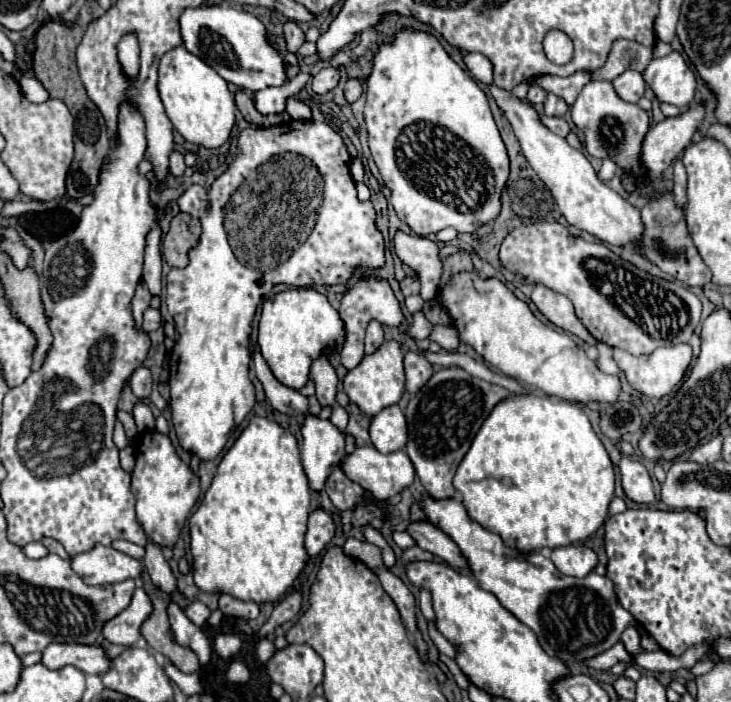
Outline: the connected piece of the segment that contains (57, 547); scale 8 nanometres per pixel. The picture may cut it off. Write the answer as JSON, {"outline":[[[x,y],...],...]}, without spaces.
{"outline":[[[44,538],[42,540],[42,544],[52,552],[52,554],[58,554],[60,558],[64,558],[64,560],[70,560],[70,556],[68,556],[68,552],[64,550],[64,546],[58,542],[58,540],[54,540],[54,538]]]}

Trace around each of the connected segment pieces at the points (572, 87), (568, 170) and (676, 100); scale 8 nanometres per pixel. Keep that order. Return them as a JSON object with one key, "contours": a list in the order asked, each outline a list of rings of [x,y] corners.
{"contours":[[[[574,72],[574,74],[566,76],[566,78],[562,78],[562,76],[540,76],[540,78],[536,78],[538,86],[542,86],[544,90],[564,98],[568,102],[568,106],[574,104],[580,88],[584,84],[588,84],[588,82],[590,82],[588,72]]],[[[490,84],[490,94],[508,118],[522,146],[522,154],[526,156],[532,170],[540,176],[540,180],[550,188],[568,224],[594,234],[600,242],[628,246],[628,238],[632,238],[632,234],[640,234],[640,212],[596,176],[590,160],[580,150],[572,148],[566,138],[550,132],[540,122],[540,114],[528,100],[520,100],[512,96],[510,90],[498,88],[496,84]]],[[[676,50],[664,58],[652,60],[644,70],[644,80],[660,102],[684,108],[694,100],[696,74],[688,68],[684,56]]]]}

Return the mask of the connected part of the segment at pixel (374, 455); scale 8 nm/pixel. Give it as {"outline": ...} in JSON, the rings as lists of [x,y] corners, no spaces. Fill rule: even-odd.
{"outline":[[[360,446],[350,456],[344,458],[344,474],[350,480],[358,482],[372,496],[376,496],[380,500],[388,500],[390,496],[400,494],[404,488],[408,488],[414,482],[416,470],[414,470],[414,464],[404,450],[398,450],[392,454],[380,454],[374,446]]]}

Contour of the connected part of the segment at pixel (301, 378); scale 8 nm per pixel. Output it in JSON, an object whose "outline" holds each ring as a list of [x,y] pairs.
{"outline":[[[290,288],[262,306],[258,324],[258,346],[272,374],[288,388],[300,390],[310,380],[310,366],[320,354],[330,356],[346,338],[344,322],[328,298],[314,288]]]}

